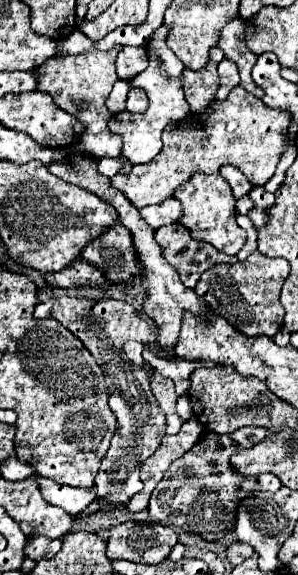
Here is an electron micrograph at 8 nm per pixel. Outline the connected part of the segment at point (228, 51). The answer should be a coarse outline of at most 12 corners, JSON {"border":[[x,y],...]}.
{"border":[[230,20],[218,46],[238,66],[240,86],[262,98],[252,80],[258,56],[244,44],[244,22]]}

